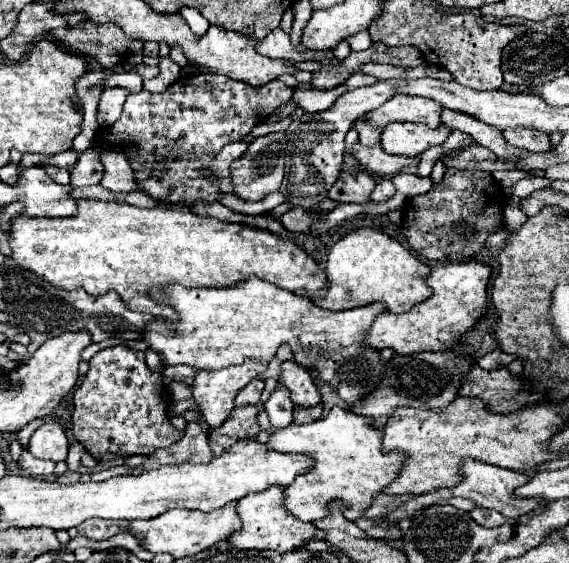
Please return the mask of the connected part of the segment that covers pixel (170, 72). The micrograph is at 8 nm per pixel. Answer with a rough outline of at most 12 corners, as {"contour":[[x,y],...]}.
{"contour":[[159,56],[159,76],[145,80],[145,90],[161,92],[181,68],[171,56]]}

